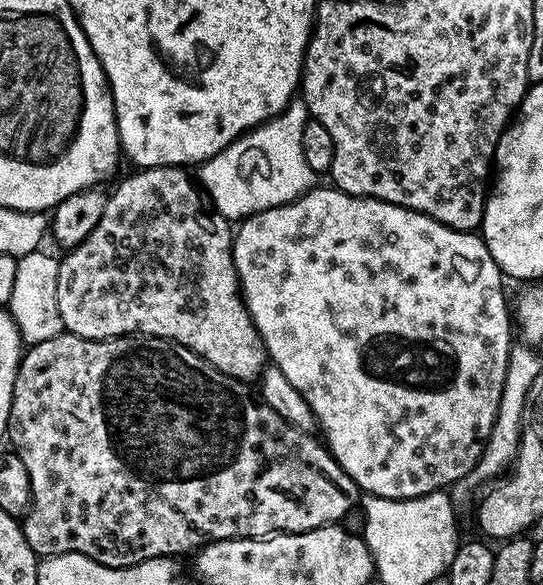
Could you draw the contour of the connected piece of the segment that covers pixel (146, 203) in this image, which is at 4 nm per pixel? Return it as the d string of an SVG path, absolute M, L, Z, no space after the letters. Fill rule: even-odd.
M163 165L162 167L144 167L139 171L132 171L128 178L117 187L105 200L102 219L98 219L98 227L90 231L82 243L67 250L59 258L58 267L58 315L62 315L65 330L79 337L105 341L107 337L122 337L125 335L143 335L145 337L161 337L179 345L185 345L194 351L206 363L210 363L218 371L230 375L239 381L255 382L266 368L266 354L264 344L254 327L252 317L244 302L244 294L240 291L240 276L236 273L232 258L233 226L211 204L206 203L205 194L195 180L187 177L185 170L178 165Z

